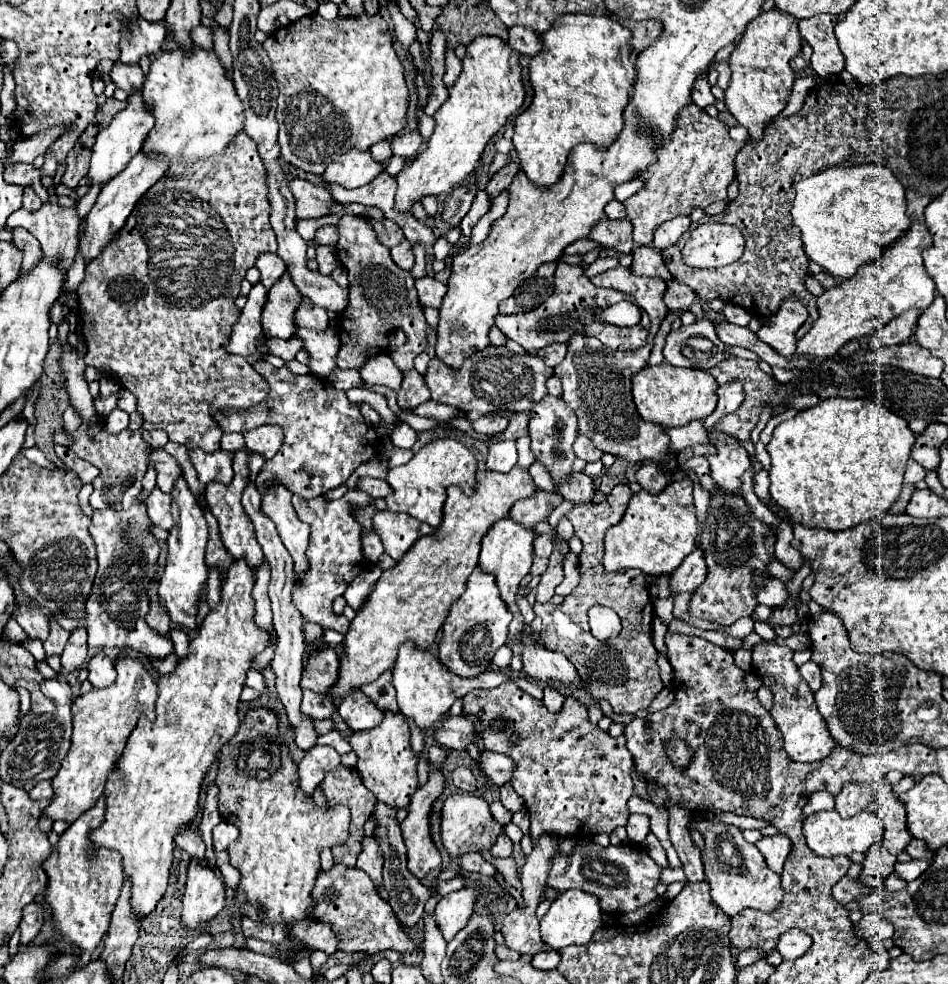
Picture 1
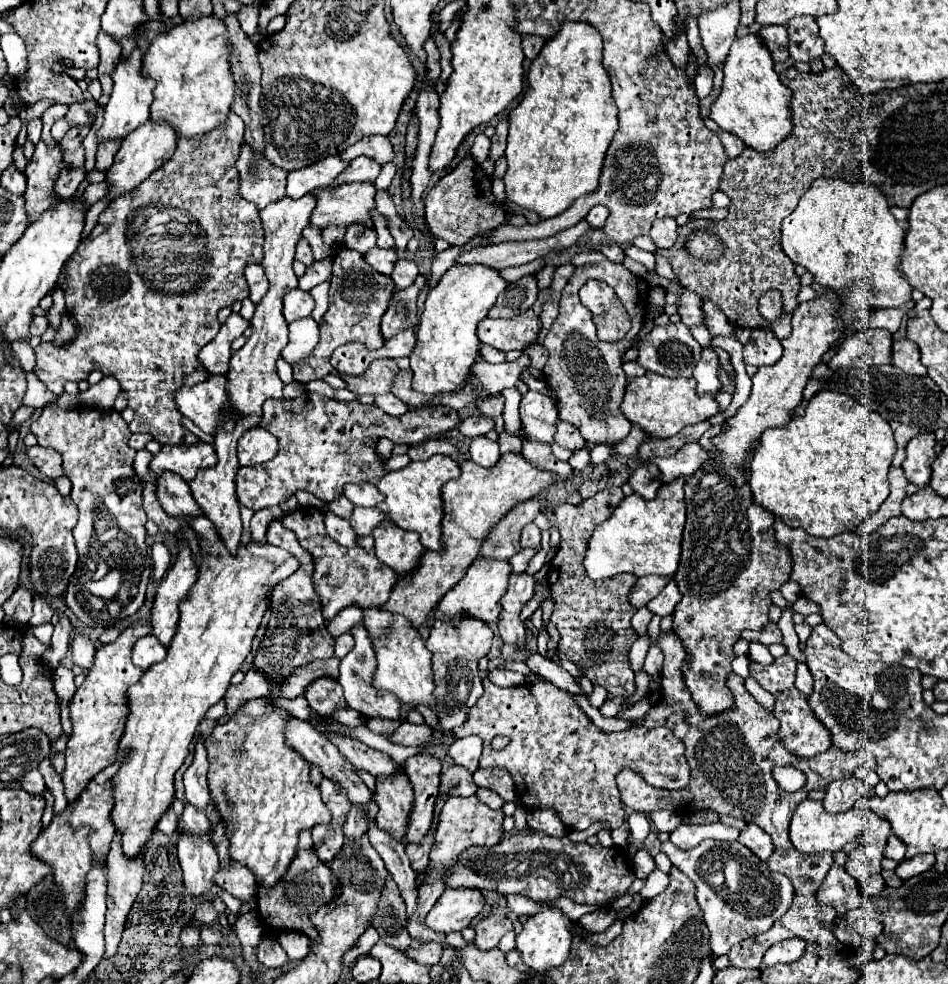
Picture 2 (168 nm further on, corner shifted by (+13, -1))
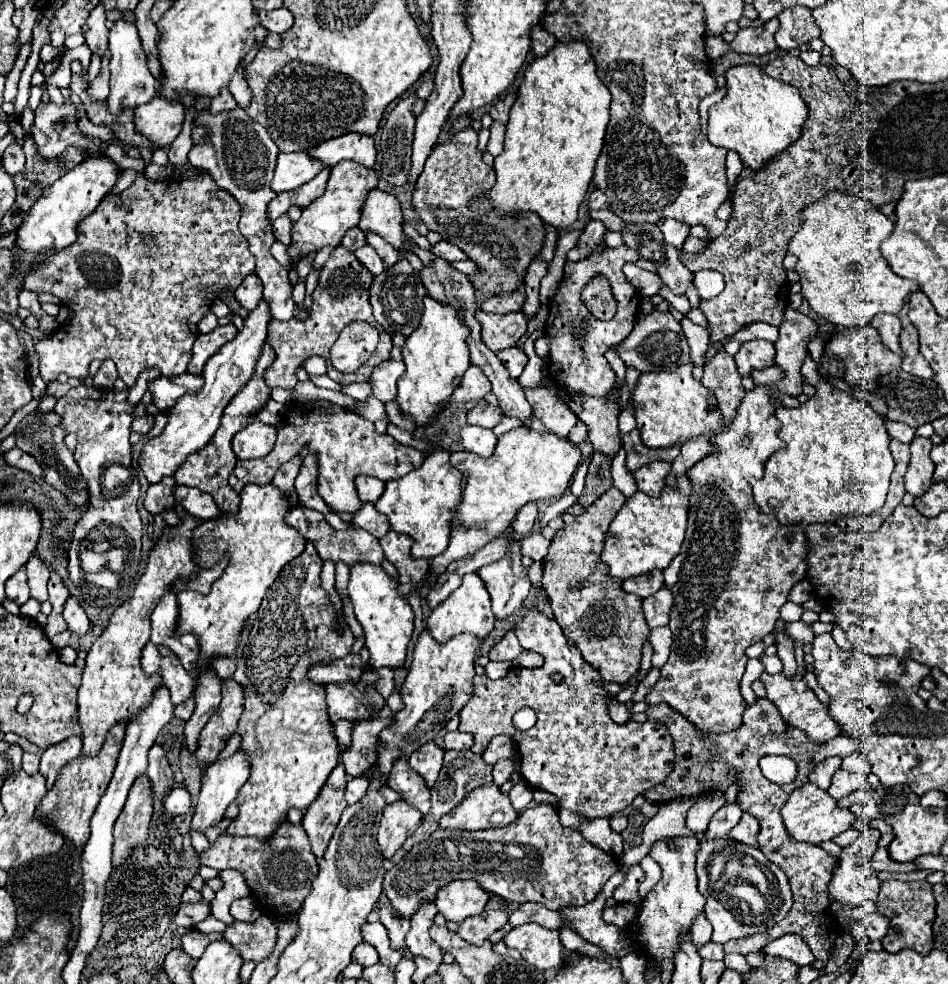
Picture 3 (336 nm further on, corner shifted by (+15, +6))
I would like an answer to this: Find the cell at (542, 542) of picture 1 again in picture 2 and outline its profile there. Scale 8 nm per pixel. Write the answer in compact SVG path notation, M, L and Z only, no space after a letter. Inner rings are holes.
M530 522L522 530L522 548L540 548L540 528Z

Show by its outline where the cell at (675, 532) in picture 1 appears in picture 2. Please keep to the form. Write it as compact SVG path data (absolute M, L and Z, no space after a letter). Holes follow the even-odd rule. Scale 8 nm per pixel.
M676 478L674 482L664 484L654 500L644 500L638 494L626 496L614 514L594 530L584 558L586 574L592 580L612 578L622 572L634 574L638 578L650 574L672 576L680 562L680 542L686 522L682 486L684 478Z

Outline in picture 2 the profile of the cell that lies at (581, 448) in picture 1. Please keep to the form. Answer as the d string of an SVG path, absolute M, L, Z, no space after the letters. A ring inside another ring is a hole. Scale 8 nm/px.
M558 420L554 440L562 448L568 448L568 450L578 450L578 448L582 448L586 444L586 440L582 438L582 434L578 434L578 428L570 426L568 422L562 422L562 420Z

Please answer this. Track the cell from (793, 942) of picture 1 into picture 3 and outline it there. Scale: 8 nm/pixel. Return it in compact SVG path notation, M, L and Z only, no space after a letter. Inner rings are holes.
M784 935L774 941L770 941L764 949L764 955L768 957L784 957L794 961L796 965L810 965L814 961L814 955L810 953L808 945L800 935Z

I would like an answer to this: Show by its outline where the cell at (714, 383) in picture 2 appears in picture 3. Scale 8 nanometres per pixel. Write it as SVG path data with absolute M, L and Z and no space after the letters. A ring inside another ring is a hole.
M686 317L680 321L680 325L682 325L682 331L684 331L684 335L686 335L688 343L690 343L690 359L692 359L692 363L696 367L704 367L706 365L704 355L706 355L708 345L710 345L708 331L704 327L700 327L700 325L694 325Z

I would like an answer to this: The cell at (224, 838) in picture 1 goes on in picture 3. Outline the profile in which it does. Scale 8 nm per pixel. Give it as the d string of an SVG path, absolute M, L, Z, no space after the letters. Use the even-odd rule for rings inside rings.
M174 787L174 791L170 791L170 795L168 795L168 799L164 799L164 807L172 815L188 813L190 811L190 793L182 787Z

